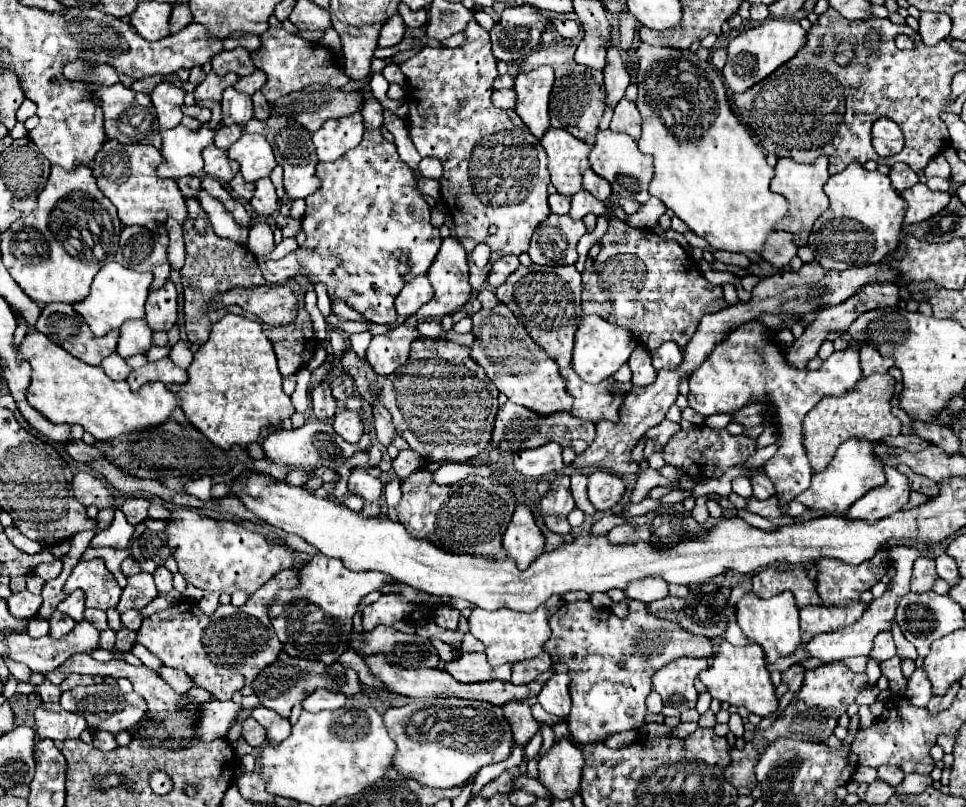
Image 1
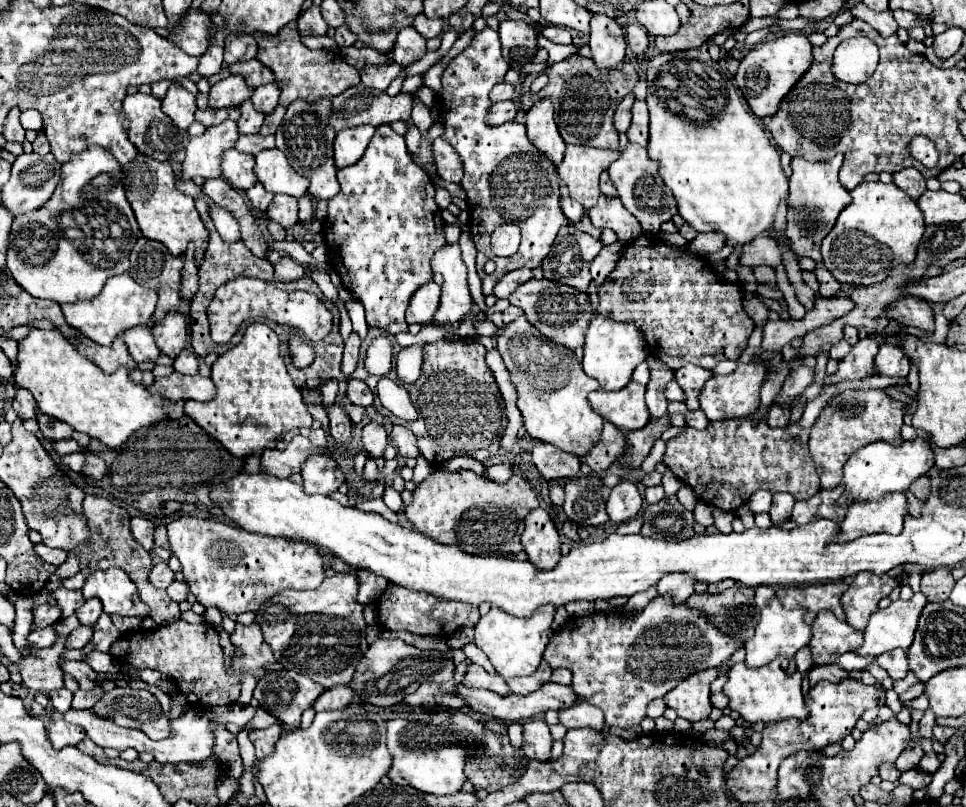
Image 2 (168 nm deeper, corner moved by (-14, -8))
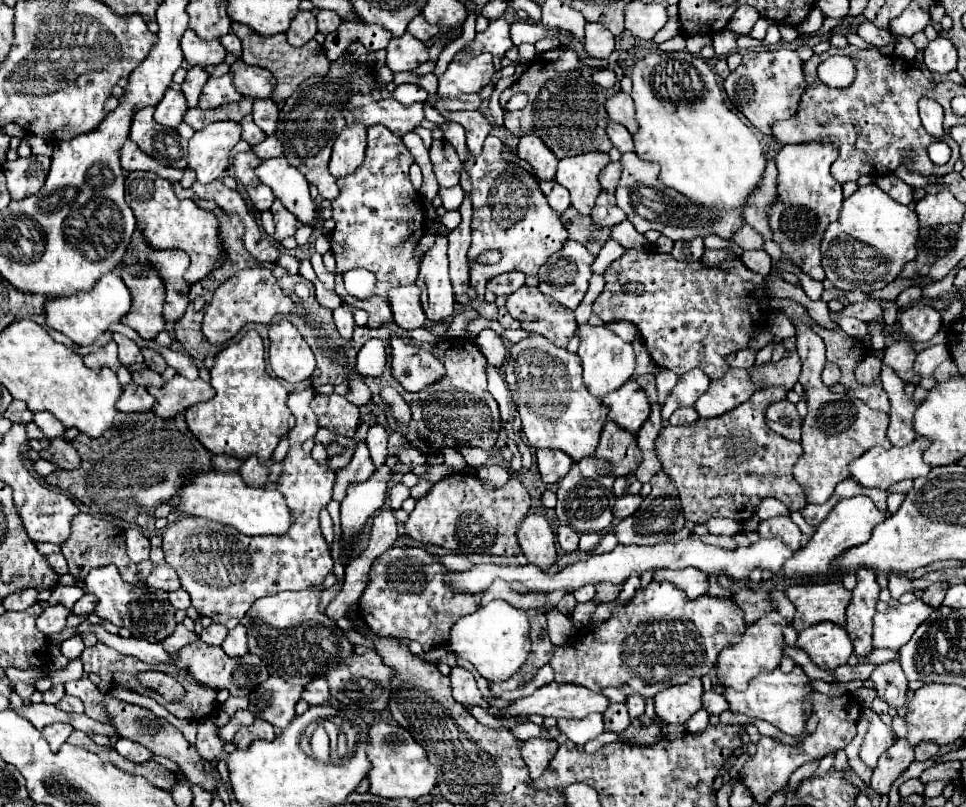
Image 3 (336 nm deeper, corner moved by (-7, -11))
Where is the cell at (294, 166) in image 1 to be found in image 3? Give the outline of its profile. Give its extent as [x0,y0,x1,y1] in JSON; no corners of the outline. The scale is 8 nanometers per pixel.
[277,43,393,199]

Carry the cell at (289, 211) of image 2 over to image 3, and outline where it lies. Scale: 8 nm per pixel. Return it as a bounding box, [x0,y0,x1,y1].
[271,201,297,241]

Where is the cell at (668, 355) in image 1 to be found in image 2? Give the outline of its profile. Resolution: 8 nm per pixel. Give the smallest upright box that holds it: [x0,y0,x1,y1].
[676,364,712,410]

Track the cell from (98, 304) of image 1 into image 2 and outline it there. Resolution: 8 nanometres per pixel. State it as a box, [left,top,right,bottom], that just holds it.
[62,272,158,346]

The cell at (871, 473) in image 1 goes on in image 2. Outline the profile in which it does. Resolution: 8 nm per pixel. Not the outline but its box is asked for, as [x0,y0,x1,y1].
[836,438,934,506]

